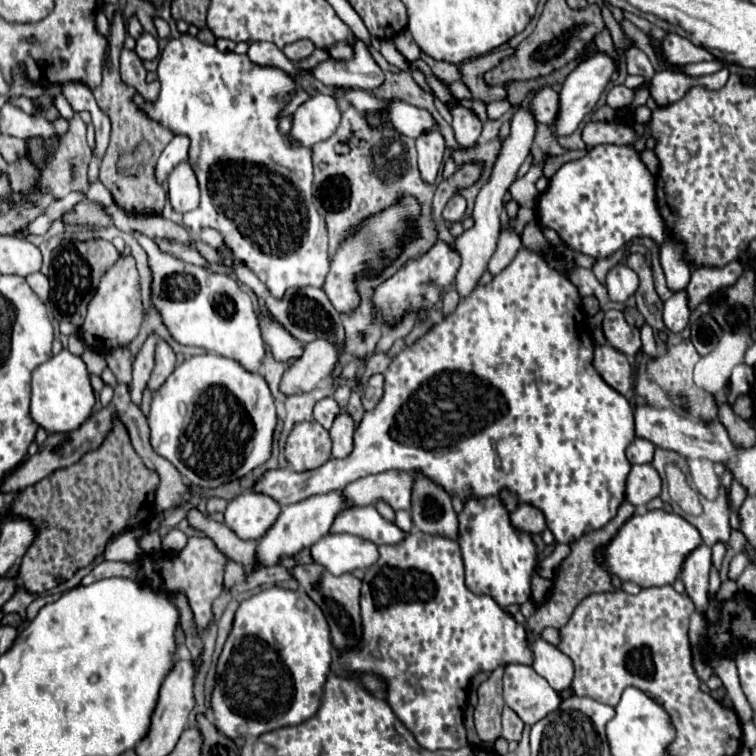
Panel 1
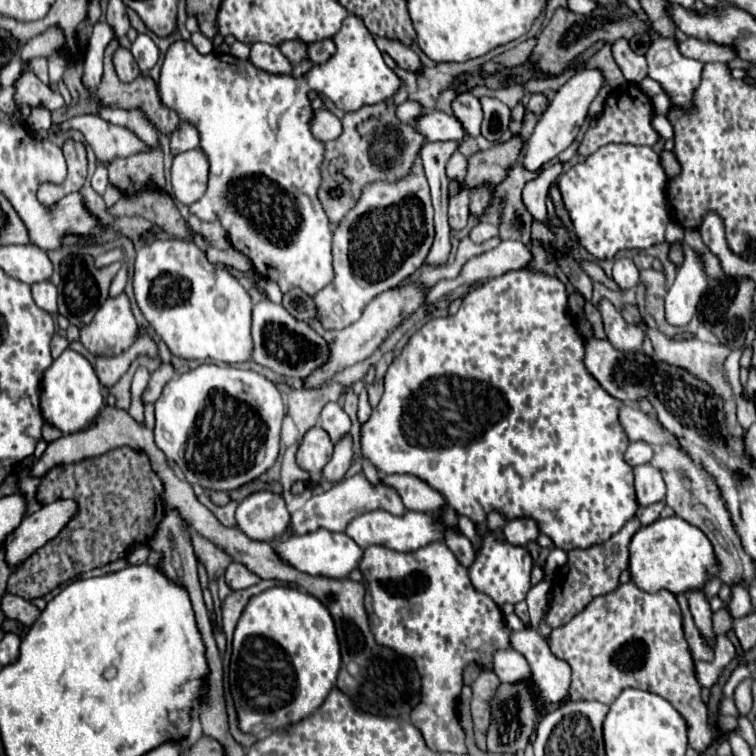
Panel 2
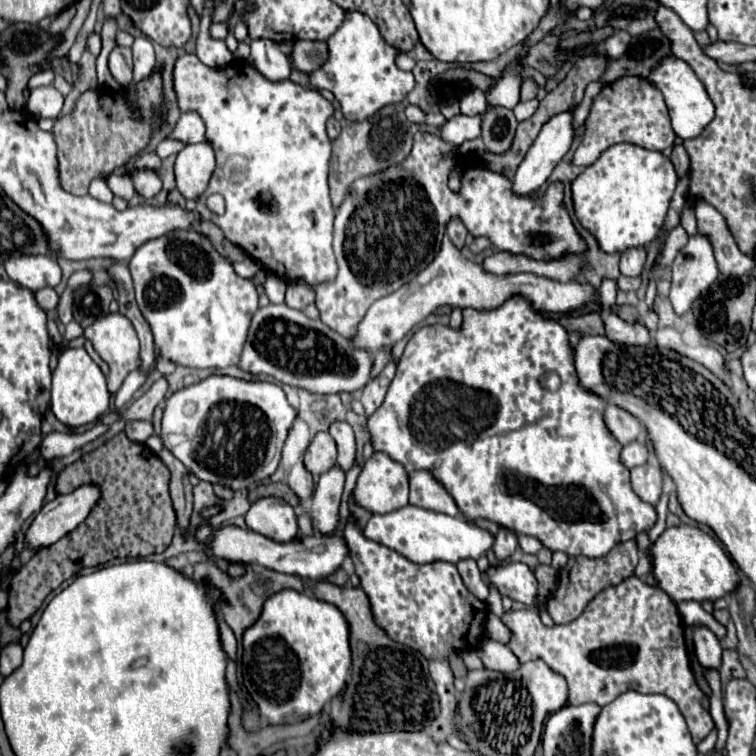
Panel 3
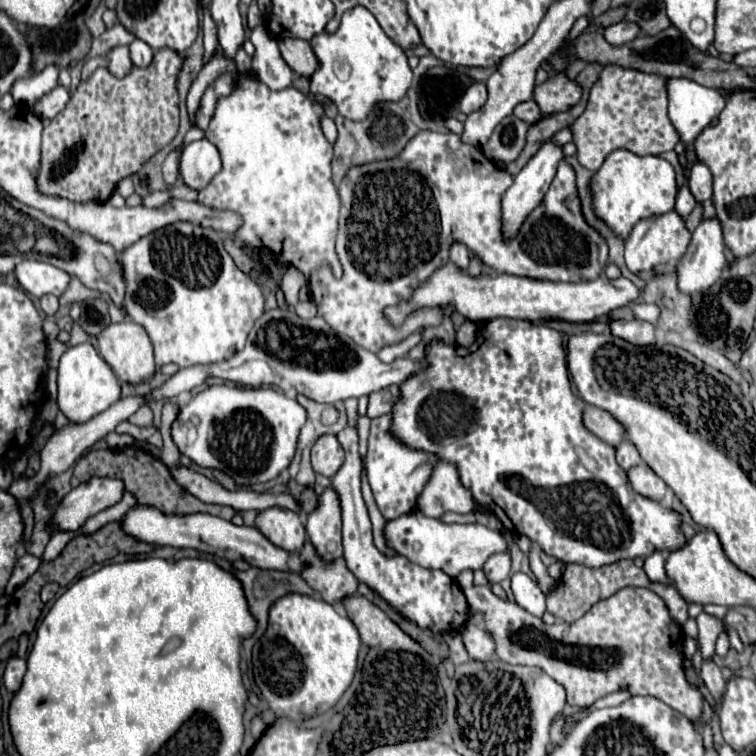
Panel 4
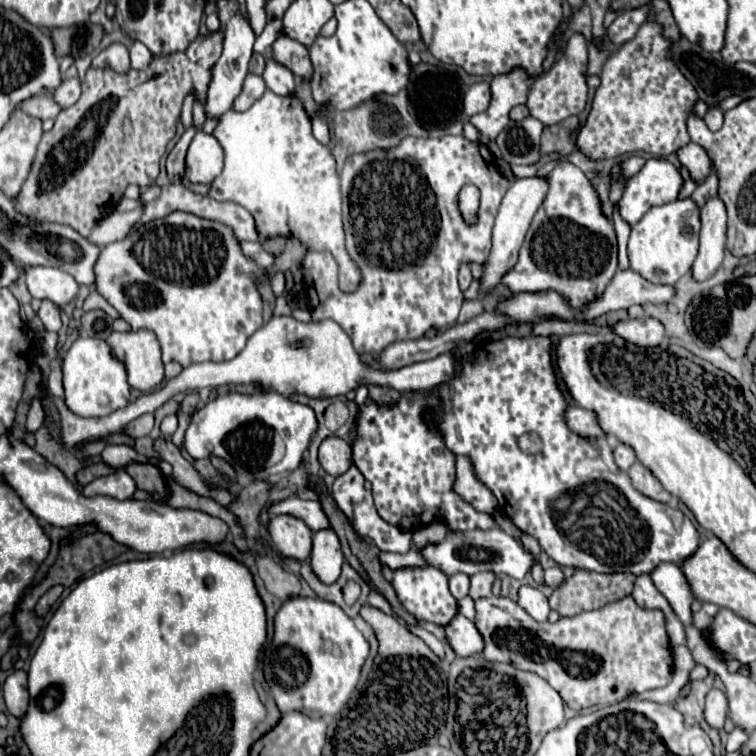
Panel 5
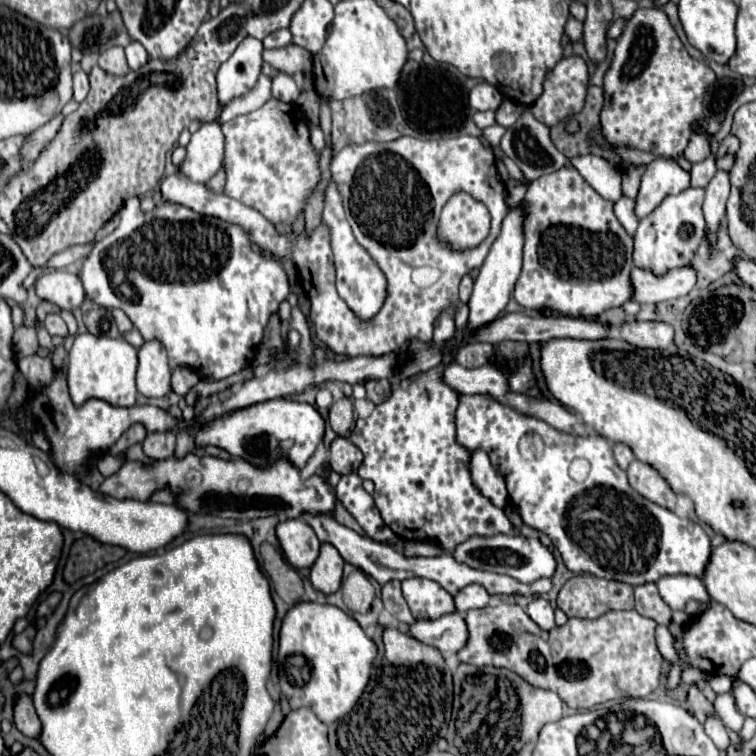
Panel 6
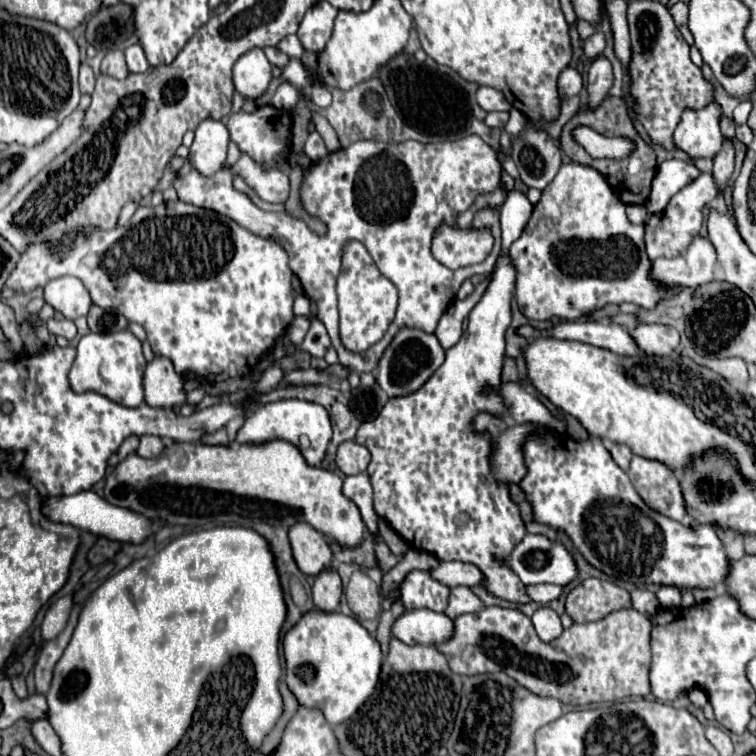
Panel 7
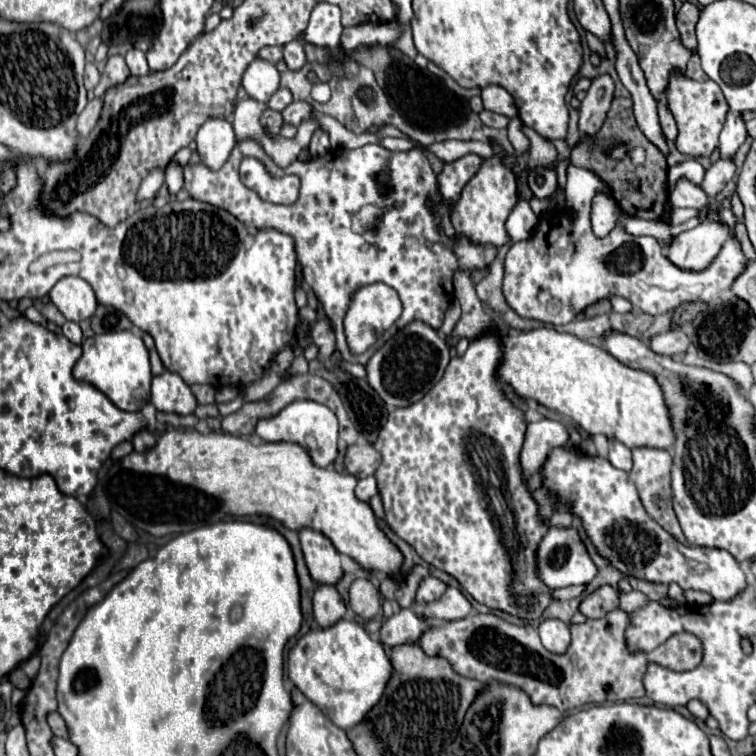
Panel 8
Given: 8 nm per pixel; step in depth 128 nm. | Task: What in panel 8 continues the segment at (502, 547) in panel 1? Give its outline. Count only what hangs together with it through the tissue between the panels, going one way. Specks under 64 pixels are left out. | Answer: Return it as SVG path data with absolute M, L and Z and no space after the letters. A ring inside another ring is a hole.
M542 620L538 634L542 638L542 644L552 654L566 654L570 646L570 628L560 620Z

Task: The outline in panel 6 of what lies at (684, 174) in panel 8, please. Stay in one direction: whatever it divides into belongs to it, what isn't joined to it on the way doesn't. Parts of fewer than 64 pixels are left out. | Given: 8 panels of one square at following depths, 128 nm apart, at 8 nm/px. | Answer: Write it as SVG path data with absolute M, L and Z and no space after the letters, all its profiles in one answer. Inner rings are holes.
M656 158L646 166L640 192L636 196L638 218L648 216L666 196L682 192L690 186L690 172L678 166L672 158Z

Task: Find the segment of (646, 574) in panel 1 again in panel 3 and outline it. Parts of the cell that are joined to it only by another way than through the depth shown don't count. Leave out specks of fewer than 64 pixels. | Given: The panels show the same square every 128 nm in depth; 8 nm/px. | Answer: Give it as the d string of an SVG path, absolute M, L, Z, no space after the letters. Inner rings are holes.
M676 526L668 528L652 546L654 570L658 586L678 604L684 600L696 602L716 602L726 594L732 594L740 586L740 574L732 564L730 556L720 548L720 544L696 526Z

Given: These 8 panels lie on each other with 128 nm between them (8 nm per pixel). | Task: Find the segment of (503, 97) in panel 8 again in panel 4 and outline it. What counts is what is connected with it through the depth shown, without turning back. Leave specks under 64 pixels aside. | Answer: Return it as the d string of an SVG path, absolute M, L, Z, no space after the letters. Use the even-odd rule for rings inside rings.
M474 82L462 96L460 100L460 110L464 114L472 114L476 110L480 110L484 104L486 104L486 98L488 98L488 90L486 90L486 84L484 82Z

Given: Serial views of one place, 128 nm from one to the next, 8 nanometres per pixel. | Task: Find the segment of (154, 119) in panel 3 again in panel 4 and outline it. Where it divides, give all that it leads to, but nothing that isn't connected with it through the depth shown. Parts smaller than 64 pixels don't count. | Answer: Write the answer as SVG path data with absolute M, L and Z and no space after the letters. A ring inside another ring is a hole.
M162 48L154 52L148 68L132 68L124 78L116 78L108 68L98 68L80 88L72 94L66 108L44 128L42 134L42 160L38 172L38 192L44 196L60 196L72 202L106 202L122 178L134 176L142 170L156 152L168 146L178 132L178 92L176 80L184 66L184 56L176 50Z

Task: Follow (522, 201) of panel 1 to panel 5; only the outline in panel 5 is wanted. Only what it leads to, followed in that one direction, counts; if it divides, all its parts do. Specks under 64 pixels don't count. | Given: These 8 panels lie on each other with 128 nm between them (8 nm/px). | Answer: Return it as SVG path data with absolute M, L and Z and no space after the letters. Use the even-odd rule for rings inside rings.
M644 22L630 42L622 44L616 52L608 56L608 60L602 66L600 74L602 82L596 90L592 112L586 124L578 132L580 152L588 154L592 160L616 158L622 154L636 154L636 152L646 152L652 156L670 156L690 142L690 136L686 132L686 120L692 114L694 104L698 102L698 94L692 88L692 82L676 66L670 46L672 40L664 36L662 24Z

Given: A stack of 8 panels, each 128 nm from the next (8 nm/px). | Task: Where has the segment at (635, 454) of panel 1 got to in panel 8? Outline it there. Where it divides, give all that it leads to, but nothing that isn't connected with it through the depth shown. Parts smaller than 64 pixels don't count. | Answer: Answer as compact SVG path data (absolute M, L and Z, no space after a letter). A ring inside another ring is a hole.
M612 440L612 442L610 442L610 456L608 456L608 460L610 460L612 466L616 466L616 468L620 468L620 470L624 470L624 472L630 472L630 470L632 470L632 454L630 454L630 450L628 450L622 442L618 442L618 440Z

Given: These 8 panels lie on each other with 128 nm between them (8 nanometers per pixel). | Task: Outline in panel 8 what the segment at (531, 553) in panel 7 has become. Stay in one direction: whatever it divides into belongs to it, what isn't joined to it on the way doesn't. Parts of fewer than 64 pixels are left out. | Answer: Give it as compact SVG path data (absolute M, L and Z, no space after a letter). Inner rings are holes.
M552 528L552 532L544 536L544 540L540 542L540 552L538 552L538 568L540 568L540 580L548 584L550 588L588 584L598 574L598 568L592 562L588 548L582 542L576 528Z

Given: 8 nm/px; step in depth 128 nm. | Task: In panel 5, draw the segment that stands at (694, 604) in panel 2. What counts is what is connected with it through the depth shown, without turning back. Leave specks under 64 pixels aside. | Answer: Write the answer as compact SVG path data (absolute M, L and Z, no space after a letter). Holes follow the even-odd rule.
M710 690L706 696L706 706L704 706L704 720L708 722L710 728L716 728L718 732L724 730L724 722L726 722L726 714L728 714L728 700L724 696L724 692L720 690Z

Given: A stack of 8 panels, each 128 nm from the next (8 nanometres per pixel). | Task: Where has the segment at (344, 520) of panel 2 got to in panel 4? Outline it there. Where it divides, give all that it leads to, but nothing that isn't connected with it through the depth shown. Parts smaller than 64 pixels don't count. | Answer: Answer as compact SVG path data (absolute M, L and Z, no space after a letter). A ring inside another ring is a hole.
M392 414L372 418L370 438L368 438L368 452L364 456L368 484L374 492L374 500L378 504L378 510L382 512L382 516L386 520L394 520L398 516L404 516L404 514L412 512L412 508L414 510L418 508L416 498L420 496L420 492L428 484L428 480L434 472L434 466L440 462L440 458L436 454L406 446L402 440L398 440L392 434L390 428L392 428Z

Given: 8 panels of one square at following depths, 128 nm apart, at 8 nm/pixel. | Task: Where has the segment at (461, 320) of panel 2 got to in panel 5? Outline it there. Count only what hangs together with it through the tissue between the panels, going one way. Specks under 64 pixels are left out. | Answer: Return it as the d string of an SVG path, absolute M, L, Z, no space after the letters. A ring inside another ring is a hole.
M502 338L476 348L474 362L456 362L460 376L444 384L434 394L440 396L440 410L432 412L430 418L440 424L444 432L446 446L454 454L466 454L476 470L480 482L484 482L500 502L500 508L514 524L538 538L542 550L548 552L560 566L594 570L600 574L630 572L634 576L652 574L662 562L674 562L682 566L700 546L700 534L696 526L680 512L668 504L656 502L628 482L628 474L614 464L614 456L606 440L580 438L564 422L564 396L556 386L556 376L550 356L550 340L536 338ZM522 434L538 434L542 440L538 454L524 454L518 448L518 438ZM584 458L602 458L604 472L588 474L586 478L576 476L576 462Z

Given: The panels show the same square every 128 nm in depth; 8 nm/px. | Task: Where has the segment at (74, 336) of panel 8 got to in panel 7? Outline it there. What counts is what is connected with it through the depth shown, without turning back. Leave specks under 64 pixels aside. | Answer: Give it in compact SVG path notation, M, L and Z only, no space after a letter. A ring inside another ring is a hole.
M50 318L46 324L48 324L50 334L64 336L66 340L72 340L76 336L76 332L78 332L76 330L76 324L72 320L54 320L54 318Z

